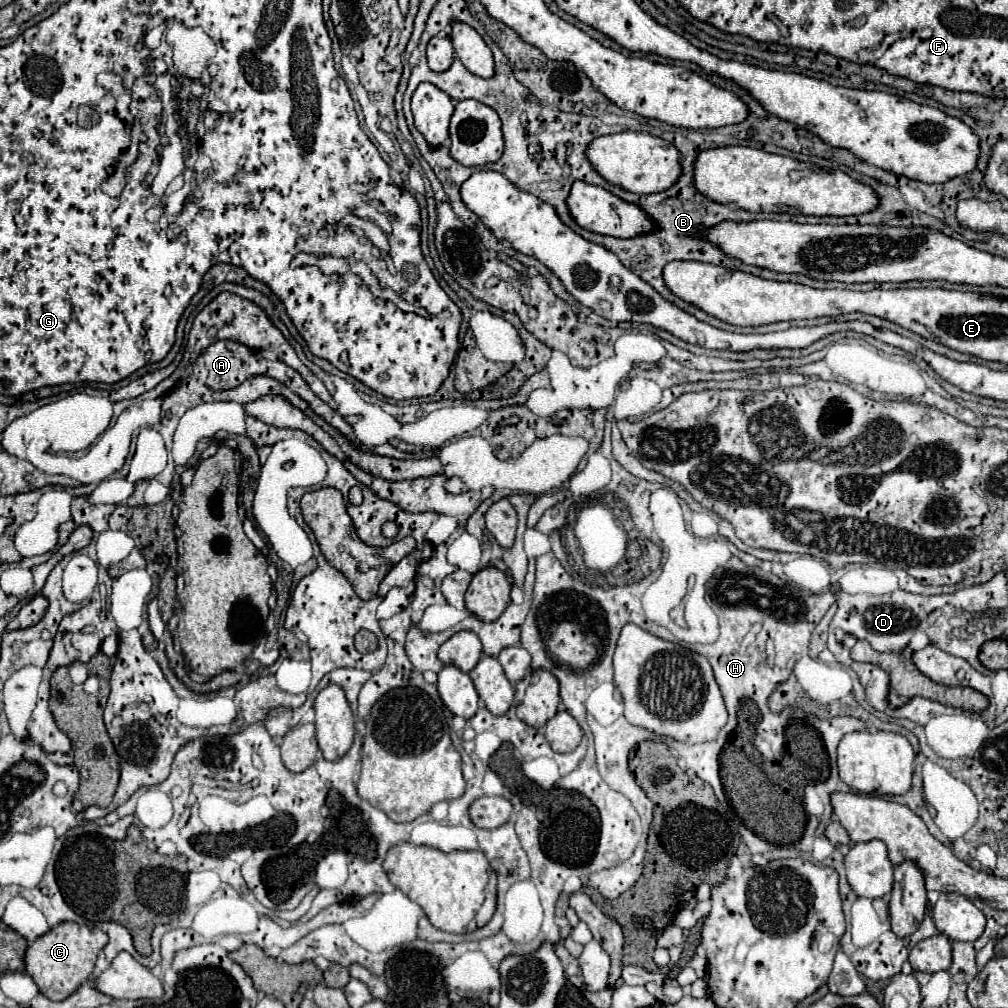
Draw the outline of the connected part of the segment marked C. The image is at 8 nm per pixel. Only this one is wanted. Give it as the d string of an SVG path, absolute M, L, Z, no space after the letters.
M61 922L29 944L25 952L25 972L35 980L41 994L51 1000L63 1000L89 978L97 954L103 950L107 940L109 938L105 932L97 928L89 928L77 922Z

